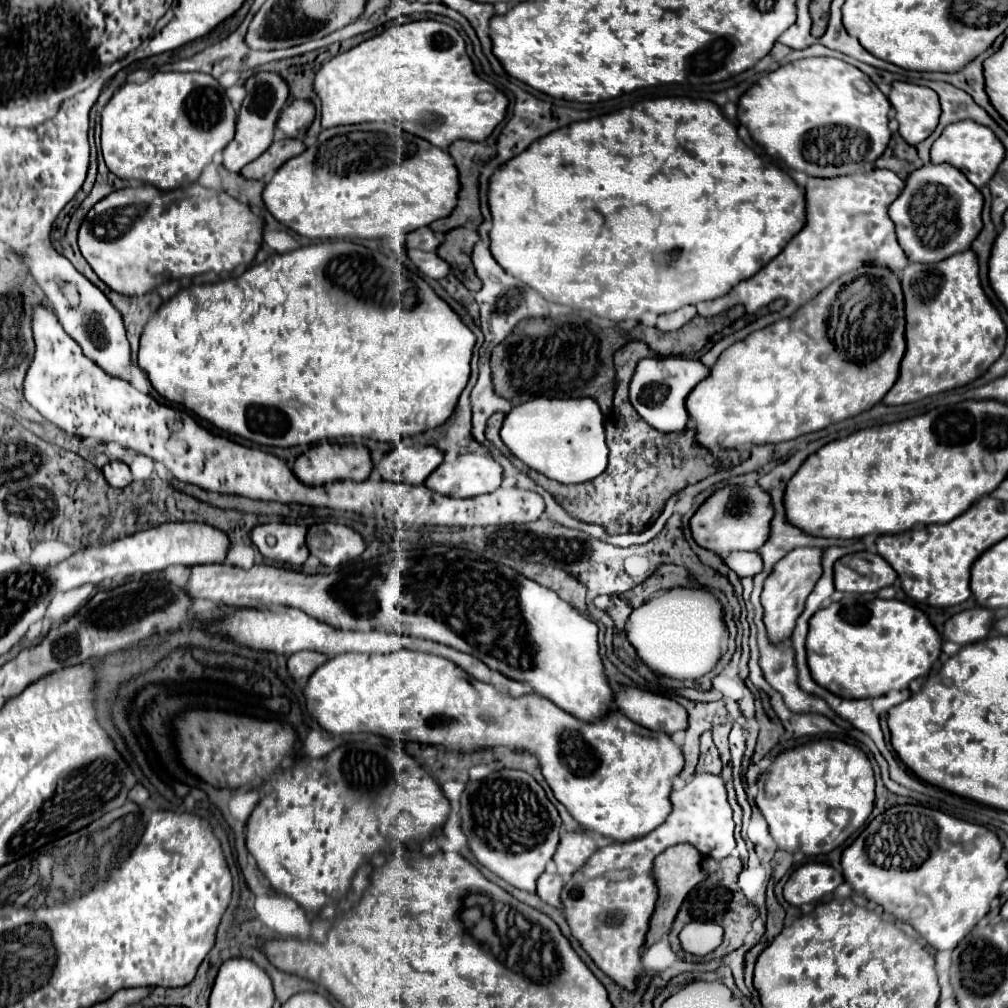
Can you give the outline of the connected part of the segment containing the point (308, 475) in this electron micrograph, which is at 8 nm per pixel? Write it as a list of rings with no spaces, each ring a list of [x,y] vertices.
[[[337,443],[315,445],[309,451],[305,451],[301,457],[297,457],[297,461],[293,465],[295,477],[309,487],[327,485],[333,481],[355,481],[355,483],[359,483],[359,481],[365,481],[369,477],[371,469],[373,469],[373,465],[371,465],[371,457],[369,457],[367,447],[363,447],[363,445],[341,447]]]

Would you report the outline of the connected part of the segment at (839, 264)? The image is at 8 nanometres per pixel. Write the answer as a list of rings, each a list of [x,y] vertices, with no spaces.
[[[887,169],[845,175],[843,179],[809,179],[805,185],[807,223],[803,225],[803,231],[799,231],[785,245],[785,249],[751,279],[737,283],[723,297],[699,303],[697,313],[717,315],[741,303],[745,305],[747,315],[753,315],[777,297],[785,297],[787,309],[793,313],[817,297],[835,279],[849,271],[861,269],[863,265],[889,267],[889,271],[901,273],[909,261],[897,243],[887,209],[899,197],[903,187],[905,183]]]

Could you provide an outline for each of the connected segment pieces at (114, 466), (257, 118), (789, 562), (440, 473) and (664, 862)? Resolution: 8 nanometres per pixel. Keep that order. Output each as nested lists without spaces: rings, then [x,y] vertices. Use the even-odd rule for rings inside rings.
[[[119,461],[107,463],[107,465],[103,467],[103,475],[105,475],[105,479],[107,479],[107,483],[109,483],[111,487],[119,487],[119,489],[127,487],[127,485],[133,481],[129,467],[127,467],[125,463],[119,463]]]
[[[257,73],[245,83],[245,89],[247,89],[247,97],[239,111],[235,139],[223,149],[223,167],[231,173],[239,173],[245,165],[249,165],[253,159],[257,159],[261,153],[269,149],[275,133],[275,121],[289,95],[287,83],[275,73]]]
[[[799,547],[791,551],[791,555],[783,557],[771,571],[771,575],[765,581],[763,593],[761,593],[761,605],[763,605],[763,623],[767,627],[767,639],[777,645],[783,643],[793,635],[795,621],[801,615],[805,607],[805,599],[813,591],[815,583],[819,581],[821,567],[819,567],[819,549],[811,547]]]
[[[459,455],[451,463],[441,463],[425,481],[425,487],[447,497],[475,497],[491,493],[501,485],[501,465],[483,455]]]
[[[689,843],[673,845],[673,847],[665,849],[661,855],[657,855],[657,859],[655,859],[655,879],[657,879],[657,887],[659,887],[659,903],[657,903],[655,913],[651,917],[645,945],[657,943],[663,935],[667,935],[671,931],[673,921],[679,913],[679,907],[685,901],[685,897],[689,895],[689,891],[693,887],[697,887],[703,879],[707,879],[707,871],[703,869],[701,859],[703,859],[703,855]]]

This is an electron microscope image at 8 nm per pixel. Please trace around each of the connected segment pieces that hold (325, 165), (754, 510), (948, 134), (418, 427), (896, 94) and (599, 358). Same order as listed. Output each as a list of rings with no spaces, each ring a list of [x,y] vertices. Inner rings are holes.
[[[359,123],[323,129],[315,145],[289,159],[271,177],[263,189],[263,203],[281,225],[309,239],[381,239],[447,217],[457,203],[457,191],[457,167],[447,151],[389,123]]]
[[[727,485],[715,491],[691,517],[691,533],[697,545],[709,549],[717,555],[727,555],[725,565],[735,571],[739,577],[757,575],[763,569],[763,561],[757,551],[769,537],[769,521],[773,517],[773,507],[769,495],[759,485]],[[733,551],[733,553],[731,553]],[[731,553],[731,555],[729,555]]]
[[[959,121],[959,123],[953,123],[953,125],[945,127],[941,137],[931,147],[931,163],[933,165],[941,165],[941,163],[955,165],[957,169],[963,171],[963,175],[977,189],[987,185],[987,181],[997,171],[999,163],[1003,161],[1003,155],[1005,155],[1003,145],[995,137],[995,133],[989,127],[983,127],[983,125],[975,123],[975,121]]]
[[[325,241],[281,255],[273,253],[273,257],[267,257],[263,263],[253,265],[243,275],[233,279],[181,289],[175,297],[165,301],[163,307],[159,307],[159,311],[145,325],[139,345],[139,367],[149,375],[153,389],[167,401],[183,405],[217,429],[239,435],[257,445],[297,447],[337,437],[363,437],[393,443],[401,439],[401,435],[425,433],[449,419],[461,391],[469,381],[473,345],[475,335],[463,325],[453,309],[443,299],[439,299],[437,293],[419,275],[403,267],[397,259],[389,259],[379,251],[371,251],[351,241]]]
[[[895,81],[889,101],[897,113],[895,119],[899,121],[899,135],[909,145],[919,145],[935,131],[941,107],[933,89],[907,81]]]
[[[579,315],[563,317],[541,317],[523,319],[511,335],[491,351],[491,377],[495,393],[507,399],[511,405],[519,405],[541,397],[599,397],[601,373],[601,411],[611,411],[615,373],[613,373],[613,353],[617,345],[607,337],[607,333]]]

